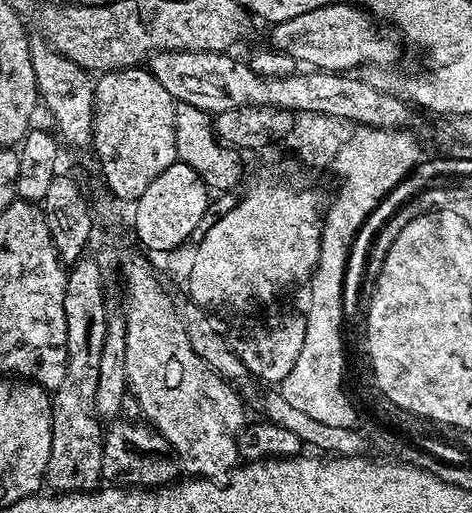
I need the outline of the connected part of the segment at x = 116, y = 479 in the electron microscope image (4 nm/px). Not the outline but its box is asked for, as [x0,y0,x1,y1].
[102,419,180,487]

